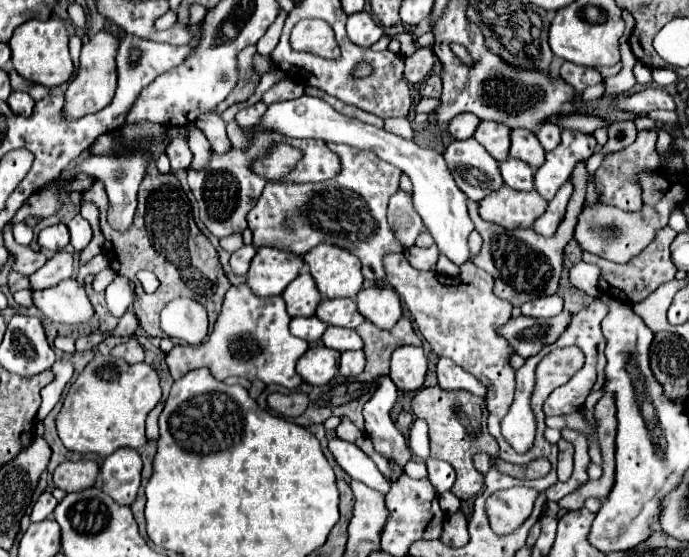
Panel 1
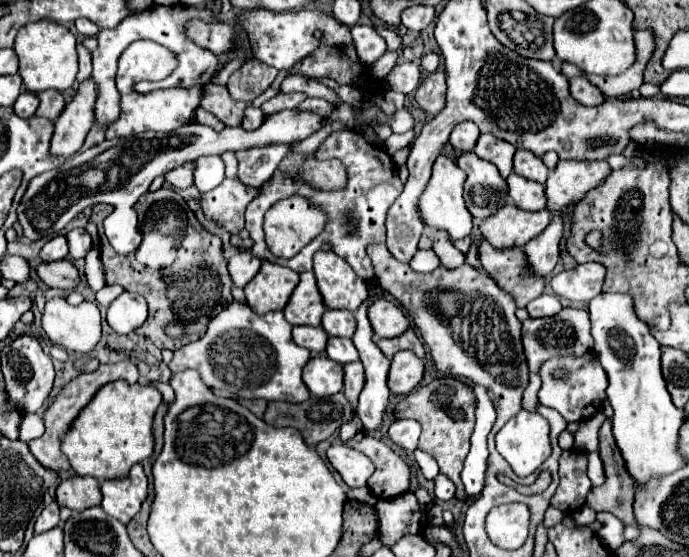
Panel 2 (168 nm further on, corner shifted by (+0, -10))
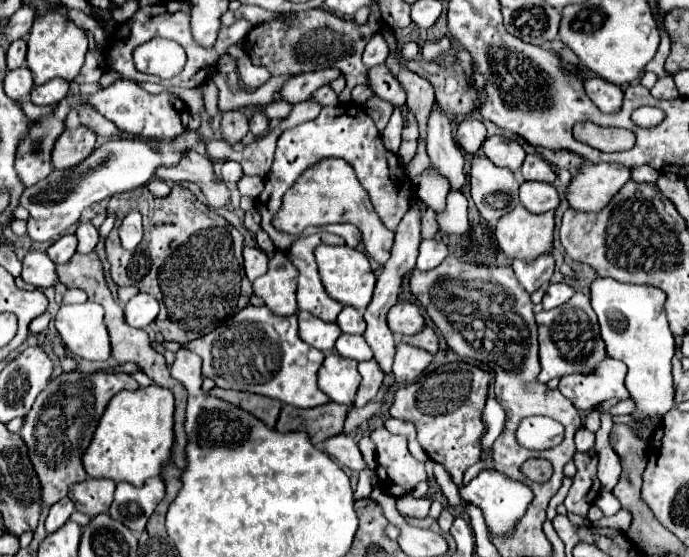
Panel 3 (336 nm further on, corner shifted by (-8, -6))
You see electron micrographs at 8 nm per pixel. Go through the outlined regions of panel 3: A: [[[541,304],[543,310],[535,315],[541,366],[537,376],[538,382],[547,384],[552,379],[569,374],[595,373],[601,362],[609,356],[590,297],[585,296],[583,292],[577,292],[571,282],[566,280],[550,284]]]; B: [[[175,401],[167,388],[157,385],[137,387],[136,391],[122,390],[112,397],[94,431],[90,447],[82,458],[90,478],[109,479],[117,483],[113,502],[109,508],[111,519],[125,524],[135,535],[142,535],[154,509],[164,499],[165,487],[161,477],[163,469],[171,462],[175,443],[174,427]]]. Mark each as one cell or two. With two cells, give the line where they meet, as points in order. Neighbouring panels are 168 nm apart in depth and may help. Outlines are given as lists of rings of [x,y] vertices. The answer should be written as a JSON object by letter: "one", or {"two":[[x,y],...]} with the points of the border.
{"A":{"two":[[576,292],[560,305],[543,310]]},"B":{"two":[[160,476],[156,475],[148,478],[140,486],[129,482],[117,483]]}}

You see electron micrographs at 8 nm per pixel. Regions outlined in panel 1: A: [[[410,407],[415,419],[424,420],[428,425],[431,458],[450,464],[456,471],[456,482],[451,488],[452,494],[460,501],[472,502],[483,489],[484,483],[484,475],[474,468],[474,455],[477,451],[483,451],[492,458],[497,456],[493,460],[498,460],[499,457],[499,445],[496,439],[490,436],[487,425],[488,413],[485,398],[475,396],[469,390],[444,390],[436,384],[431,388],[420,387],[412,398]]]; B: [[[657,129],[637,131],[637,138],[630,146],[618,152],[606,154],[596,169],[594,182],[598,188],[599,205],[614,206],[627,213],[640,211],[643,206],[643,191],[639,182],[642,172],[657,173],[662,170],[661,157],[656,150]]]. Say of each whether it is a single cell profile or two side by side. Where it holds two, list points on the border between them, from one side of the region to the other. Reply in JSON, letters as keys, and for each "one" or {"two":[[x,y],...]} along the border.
{"A":"one","B":"one"}

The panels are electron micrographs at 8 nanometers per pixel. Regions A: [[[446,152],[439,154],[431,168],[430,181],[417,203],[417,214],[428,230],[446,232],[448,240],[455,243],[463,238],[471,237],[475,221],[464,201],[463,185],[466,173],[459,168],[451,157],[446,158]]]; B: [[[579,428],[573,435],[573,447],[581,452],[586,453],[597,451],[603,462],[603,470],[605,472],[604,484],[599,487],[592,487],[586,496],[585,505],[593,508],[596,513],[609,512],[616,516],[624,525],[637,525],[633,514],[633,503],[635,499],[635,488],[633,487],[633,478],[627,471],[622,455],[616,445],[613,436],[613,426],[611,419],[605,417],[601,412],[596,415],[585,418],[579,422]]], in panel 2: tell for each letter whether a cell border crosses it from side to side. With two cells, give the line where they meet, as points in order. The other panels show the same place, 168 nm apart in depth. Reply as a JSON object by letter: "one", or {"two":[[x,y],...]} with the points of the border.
{"A":"one","B":{"two":[[605,417],[597,433],[597,450]]}}

